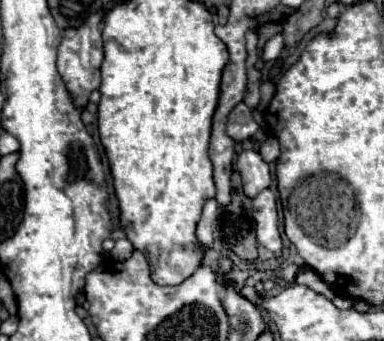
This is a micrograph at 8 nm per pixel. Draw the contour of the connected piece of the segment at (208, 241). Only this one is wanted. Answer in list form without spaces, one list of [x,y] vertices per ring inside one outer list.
[[[209,199],[203,207],[203,215],[201,215],[201,221],[197,223],[197,241],[205,247],[205,249],[213,249],[215,245],[216,227],[219,225],[219,215],[221,214],[219,210],[219,205],[215,199]]]

